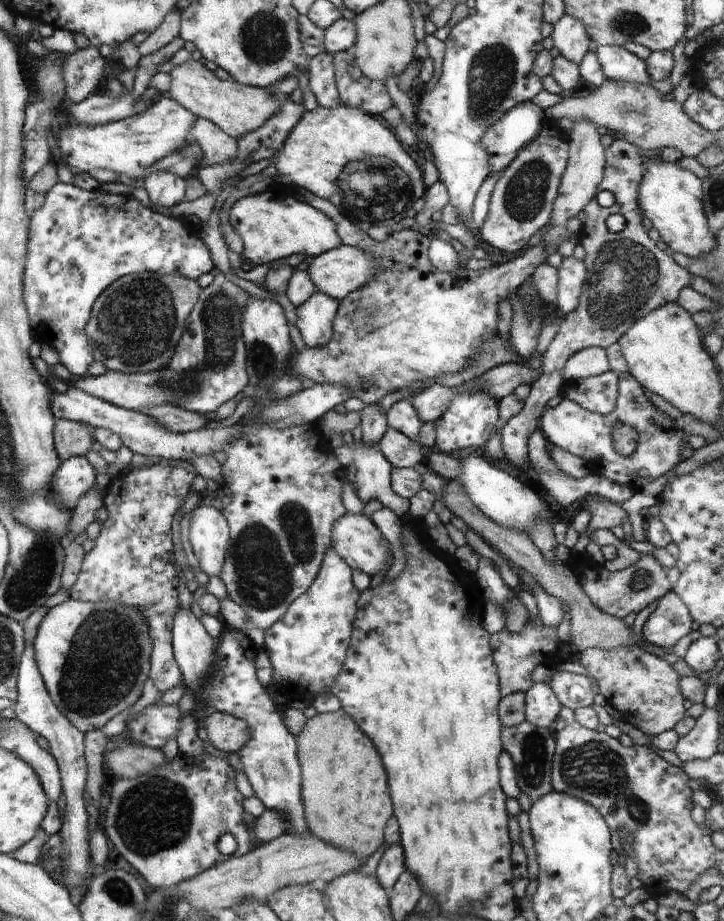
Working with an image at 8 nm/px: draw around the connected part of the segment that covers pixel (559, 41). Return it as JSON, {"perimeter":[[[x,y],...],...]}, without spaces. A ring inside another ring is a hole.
{"perimeter":[[[564,14],[553,26],[554,47],[558,48],[561,56],[580,65],[582,58],[590,48],[591,41],[582,20],[578,20],[570,14]]]}

